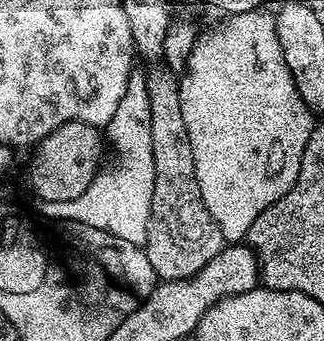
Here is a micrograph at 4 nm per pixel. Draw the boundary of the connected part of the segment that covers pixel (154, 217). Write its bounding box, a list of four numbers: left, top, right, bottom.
[143,67,227,280]

